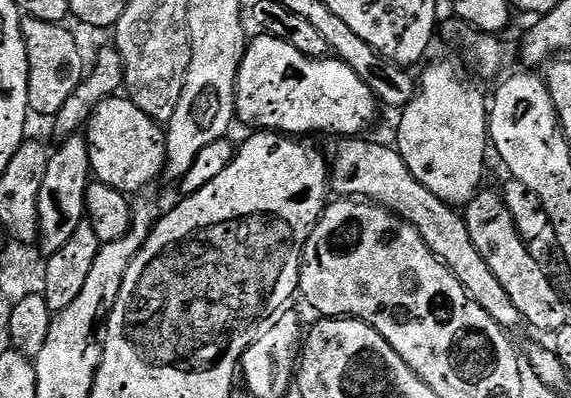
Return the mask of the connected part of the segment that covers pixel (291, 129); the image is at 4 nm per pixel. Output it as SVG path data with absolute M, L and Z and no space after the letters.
M257 35L257 38L250 40L245 47L245 54L239 63L239 75L235 83L235 107L237 108L235 117L238 122L241 121L245 125L250 125L248 128L253 131L276 131L286 135L309 135L305 133L341 133L342 138L353 139L365 129L365 125L369 125L377 117L377 109L379 110L379 102L377 97L371 91L371 87L367 87L367 83L363 83L363 79L359 79L359 75L355 75L355 71L351 71L351 67L347 67L347 63L338 61L332 55L324 57L308 57L299 51L295 51L295 47L291 47L291 43L283 43L283 39L275 39L268 35Z

